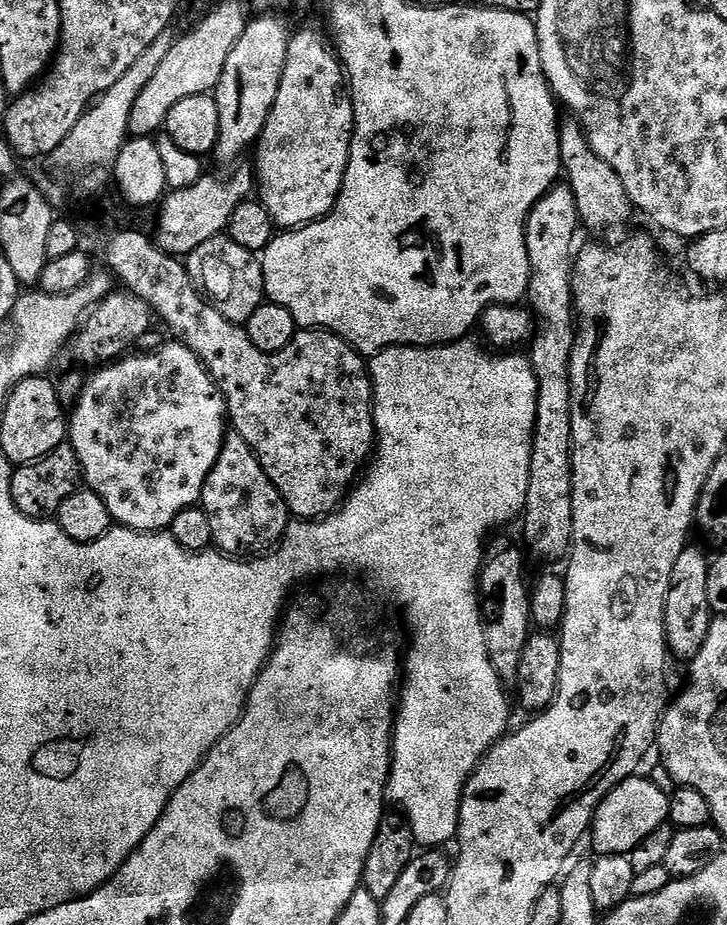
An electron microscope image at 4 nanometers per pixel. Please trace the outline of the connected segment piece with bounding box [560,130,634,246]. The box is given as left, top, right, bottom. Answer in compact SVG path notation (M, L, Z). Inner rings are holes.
M561 131L560 134L560 167L566 177L567 186L571 188L574 198L577 199L577 213L580 216L579 223L584 228L588 227L593 232L593 237L607 242L609 245L616 244L629 235L628 223L634 217L634 209L630 198L626 194L626 186L622 186L622 178L610 170L610 165L602 162L598 154L590 146L587 136L583 131Z

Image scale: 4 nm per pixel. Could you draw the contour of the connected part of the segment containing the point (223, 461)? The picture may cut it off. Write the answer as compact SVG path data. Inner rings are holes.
M235 430L225 435L224 445L218 454L218 462L214 462L214 470L210 470L210 478L206 478L206 486L200 495L200 504L206 518L210 518L213 545L219 551L237 558L244 558L249 554L264 554L275 549L290 523L290 513L278 486L270 482L266 470L258 462L255 450L246 446L246 438L242 438Z

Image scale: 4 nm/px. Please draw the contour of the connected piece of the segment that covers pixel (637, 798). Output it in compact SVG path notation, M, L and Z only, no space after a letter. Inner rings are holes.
M637 774L628 780L623 780L598 806L598 810L592 819L590 840L595 850L602 856L622 856L634 850L646 834L658 830L668 820L669 793L658 790L651 778L645 778Z

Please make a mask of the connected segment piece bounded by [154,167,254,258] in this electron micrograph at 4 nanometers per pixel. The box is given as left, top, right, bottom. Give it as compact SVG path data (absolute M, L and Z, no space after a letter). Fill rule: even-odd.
M237 167L233 176L211 176L205 174L194 186L186 186L186 190L171 190L158 205L160 213L156 216L156 245L166 254L177 258L186 258L202 242L210 242L210 238L227 233L230 214L238 210L243 200L249 199L254 192L254 172L251 167Z

